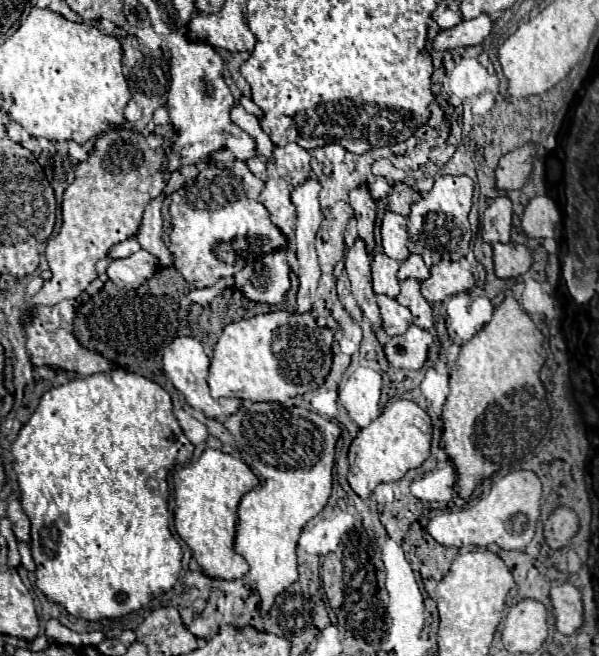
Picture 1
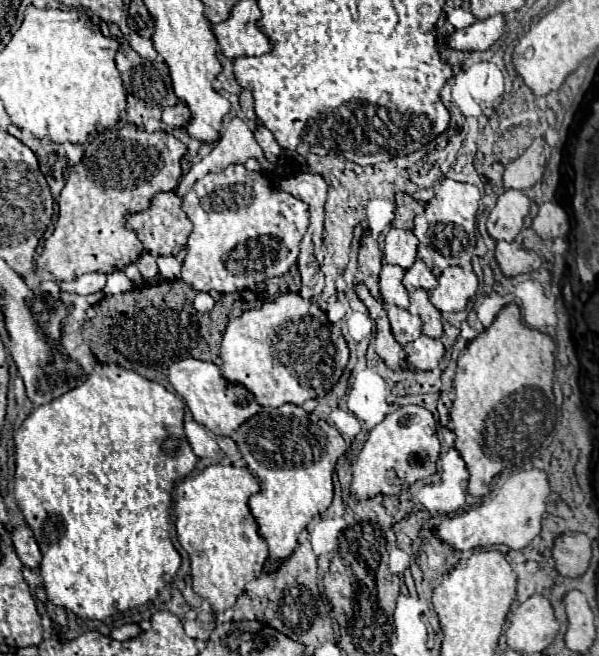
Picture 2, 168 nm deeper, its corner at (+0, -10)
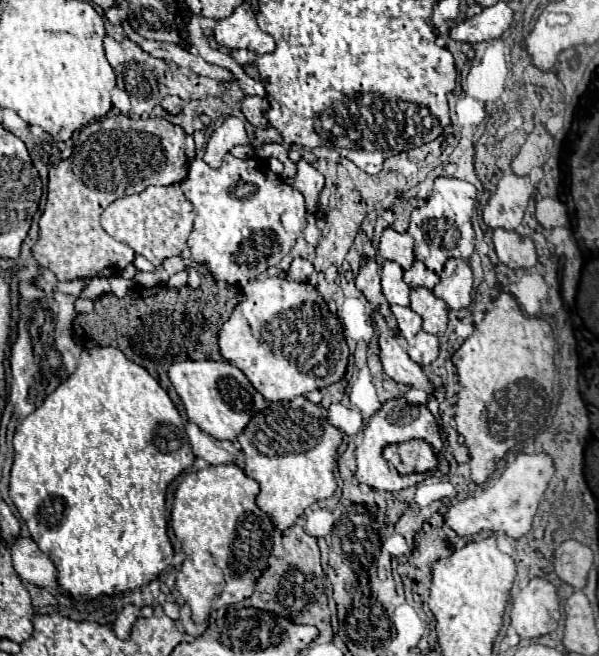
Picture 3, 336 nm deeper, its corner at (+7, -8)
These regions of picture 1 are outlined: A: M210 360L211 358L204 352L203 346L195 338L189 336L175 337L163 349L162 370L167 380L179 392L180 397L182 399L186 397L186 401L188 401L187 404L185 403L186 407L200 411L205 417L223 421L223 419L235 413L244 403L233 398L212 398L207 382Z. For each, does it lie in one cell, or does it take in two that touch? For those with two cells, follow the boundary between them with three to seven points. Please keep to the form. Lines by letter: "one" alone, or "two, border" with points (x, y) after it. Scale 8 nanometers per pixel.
A: one

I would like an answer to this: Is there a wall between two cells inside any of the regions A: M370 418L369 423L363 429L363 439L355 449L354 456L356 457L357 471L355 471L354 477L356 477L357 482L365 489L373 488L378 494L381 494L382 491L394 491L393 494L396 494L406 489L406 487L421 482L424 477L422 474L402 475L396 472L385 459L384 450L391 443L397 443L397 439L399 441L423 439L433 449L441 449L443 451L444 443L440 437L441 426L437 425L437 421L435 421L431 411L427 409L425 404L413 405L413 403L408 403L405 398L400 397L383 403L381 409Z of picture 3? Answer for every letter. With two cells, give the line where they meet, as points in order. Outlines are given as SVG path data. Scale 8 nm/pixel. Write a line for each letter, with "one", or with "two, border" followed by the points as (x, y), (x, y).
A: one

